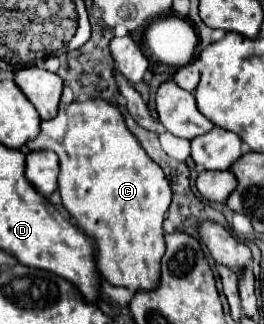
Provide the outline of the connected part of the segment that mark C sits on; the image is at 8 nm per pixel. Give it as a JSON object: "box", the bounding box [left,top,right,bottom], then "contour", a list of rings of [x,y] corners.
{"box":[28,99,172,293],"contour":[[[86,99],[70,105],[60,103],[58,115],[50,121],[40,123],[40,133],[34,141],[28,141],[30,151],[50,149],[60,159],[58,191],[62,195],[64,209],[74,217],[76,225],[94,241],[94,255],[100,275],[116,287],[126,287],[132,293],[152,291],[160,283],[160,259],[164,255],[164,233],[162,221],[170,207],[172,191],[160,169],[134,135],[124,125],[124,117],[108,101]]]}

